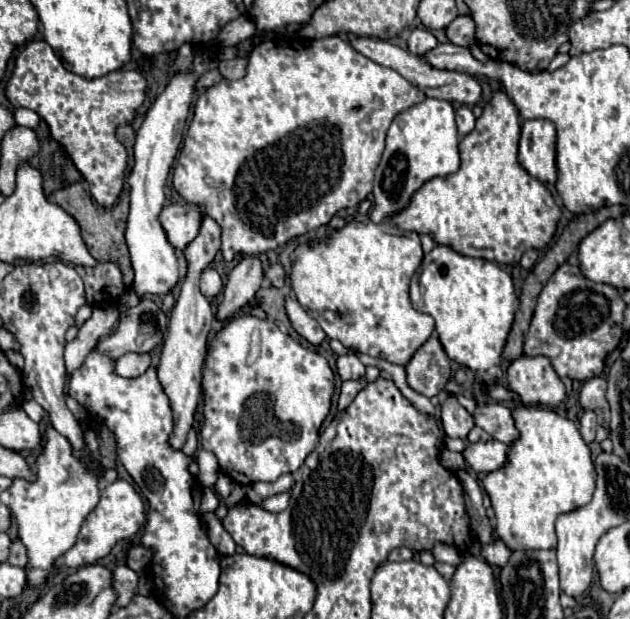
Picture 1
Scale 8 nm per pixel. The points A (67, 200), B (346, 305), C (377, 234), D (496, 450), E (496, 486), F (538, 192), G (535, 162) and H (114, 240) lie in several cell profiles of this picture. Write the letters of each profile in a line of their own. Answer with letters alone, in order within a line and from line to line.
A H
B C
D
E
F
G

